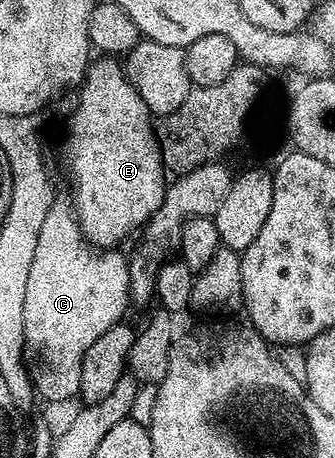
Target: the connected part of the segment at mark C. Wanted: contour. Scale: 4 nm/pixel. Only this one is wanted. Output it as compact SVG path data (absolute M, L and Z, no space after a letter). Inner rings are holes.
M58 198L49 207L47 217L39 229L39 245L35 245L35 257L31 257L31 273L27 273L27 297L23 297L23 325L25 342L37 350L35 367L35 391L38 396L61 403L74 398L79 389L81 357L112 323L124 320L129 301L129 261L117 249L94 249L77 224L73 204L68 198Z

